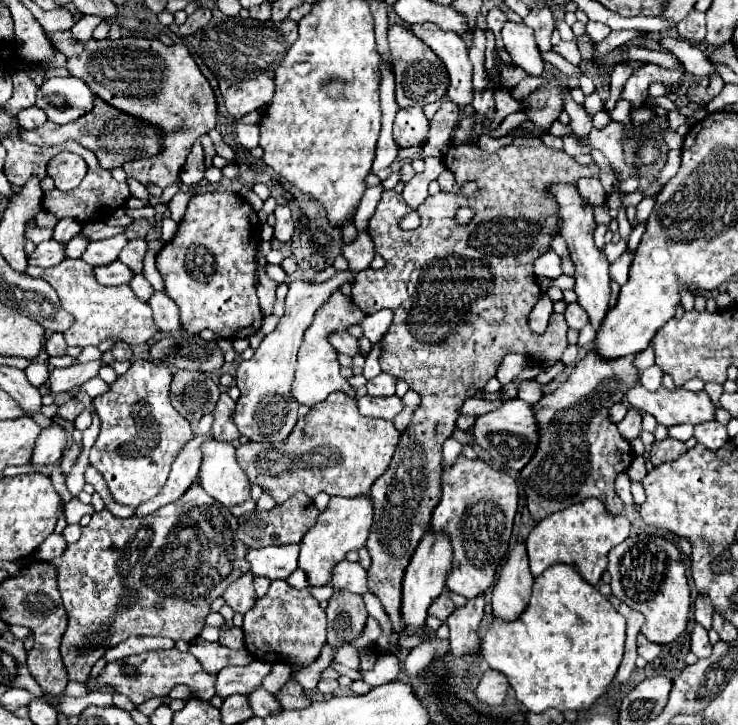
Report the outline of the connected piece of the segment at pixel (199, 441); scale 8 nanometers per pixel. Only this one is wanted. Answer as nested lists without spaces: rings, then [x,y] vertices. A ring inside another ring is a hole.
[[[197,435],[183,445],[183,449],[177,453],[177,457],[171,465],[165,487],[161,489],[161,493],[155,499],[139,505],[135,509],[135,517],[145,517],[145,515],[157,511],[159,507],[179,499],[187,491],[187,487],[191,487],[191,483],[197,479],[199,467],[201,467],[201,445],[211,439],[213,439],[211,435]]]

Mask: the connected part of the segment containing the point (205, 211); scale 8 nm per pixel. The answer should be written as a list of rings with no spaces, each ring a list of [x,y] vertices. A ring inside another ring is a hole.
[[[211,191],[193,195],[175,237],[157,253],[167,295],[181,311],[183,329],[213,331],[221,339],[243,339],[263,323],[257,301],[257,247],[261,223],[255,209],[237,193]]]

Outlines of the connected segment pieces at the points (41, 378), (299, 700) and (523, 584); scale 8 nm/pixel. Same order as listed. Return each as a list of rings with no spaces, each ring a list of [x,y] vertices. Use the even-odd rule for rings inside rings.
[[[31,363],[29,367],[25,367],[25,375],[27,375],[27,379],[29,379],[35,387],[43,387],[43,383],[45,383],[47,377],[49,377],[49,371],[47,371],[47,365]]]
[[[289,679],[273,697],[283,709],[299,709],[309,703],[309,697],[303,693],[301,685],[295,679]]]
[[[517,543],[511,551],[505,567],[501,569],[499,581],[493,589],[491,609],[495,619],[513,621],[519,619],[521,611],[525,611],[531,589],[533,589],[533,575],[527,563],[527,551],[523,543]]]

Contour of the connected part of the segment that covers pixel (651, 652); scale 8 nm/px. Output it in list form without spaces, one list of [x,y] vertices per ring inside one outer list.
[[[643,635],[637,637],[637,643],[639,643],[639,655],[645,659],[645,661],[653,661],[659,653],[661,653],[661,647],[651,643],[649,639],[645,639]]]

